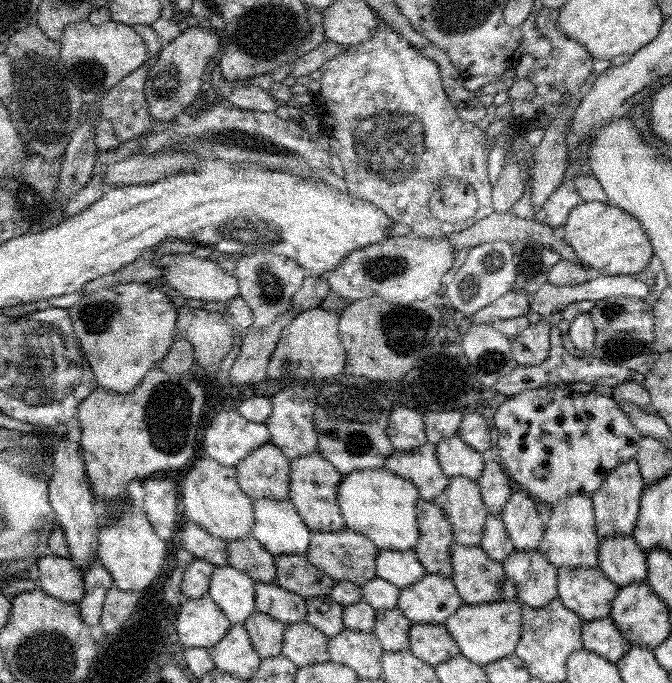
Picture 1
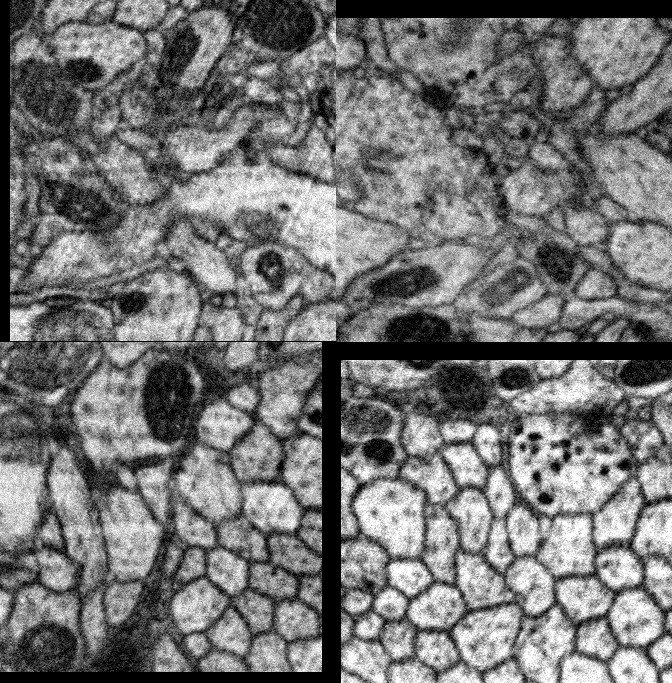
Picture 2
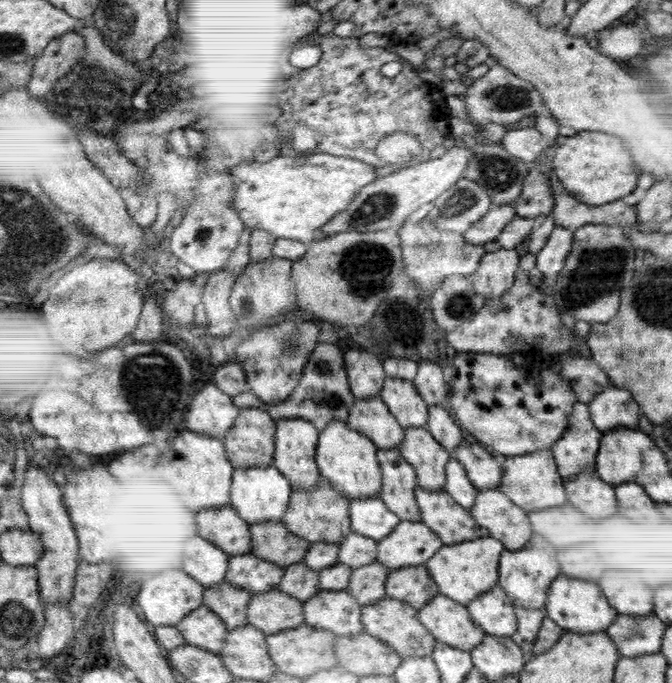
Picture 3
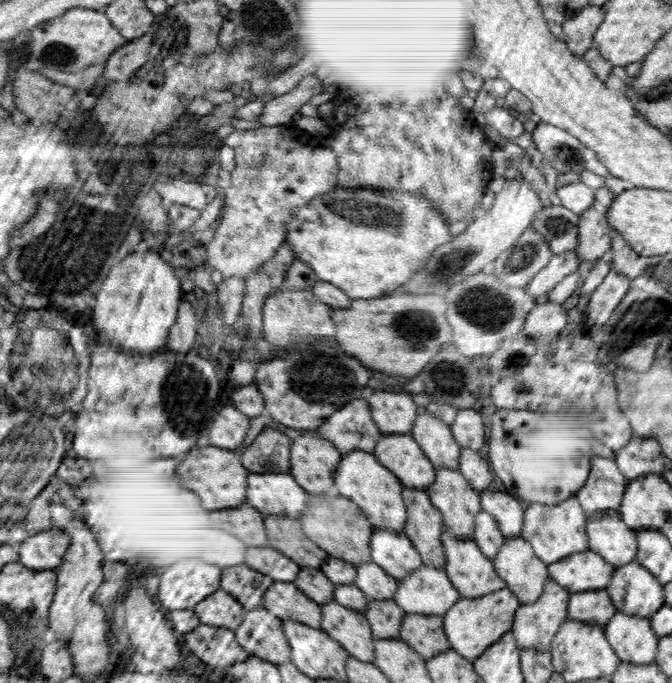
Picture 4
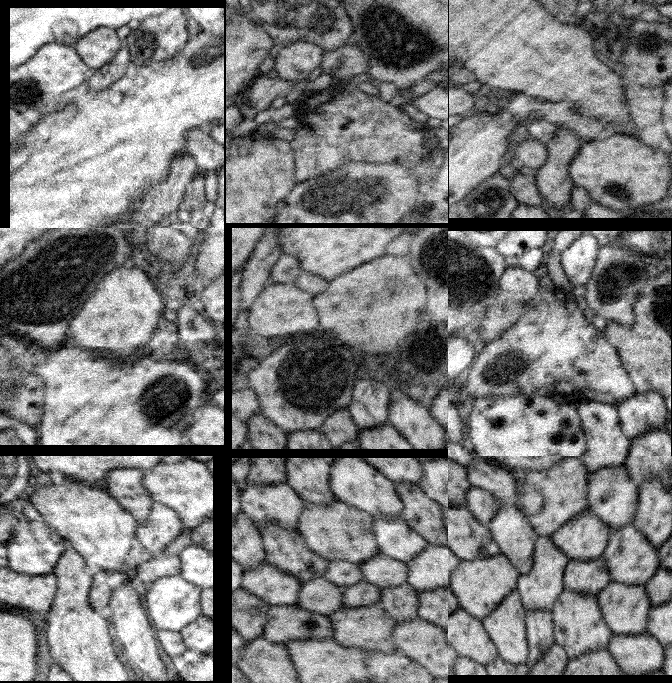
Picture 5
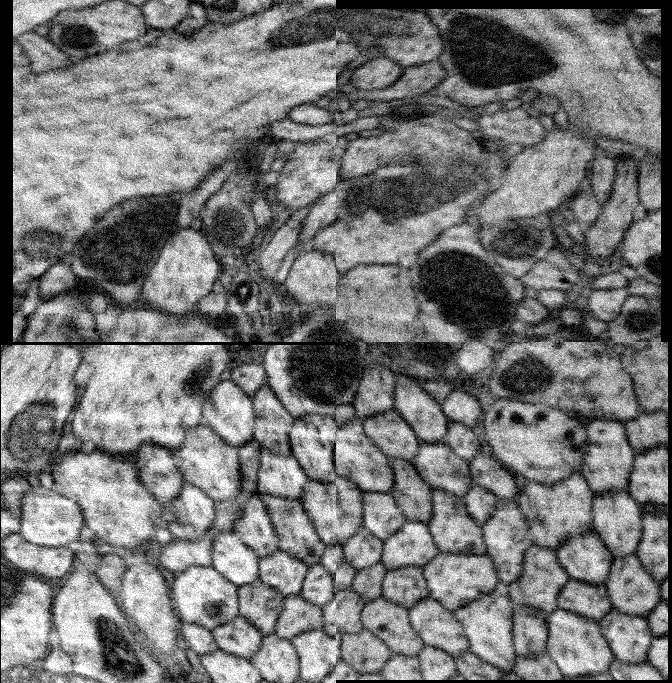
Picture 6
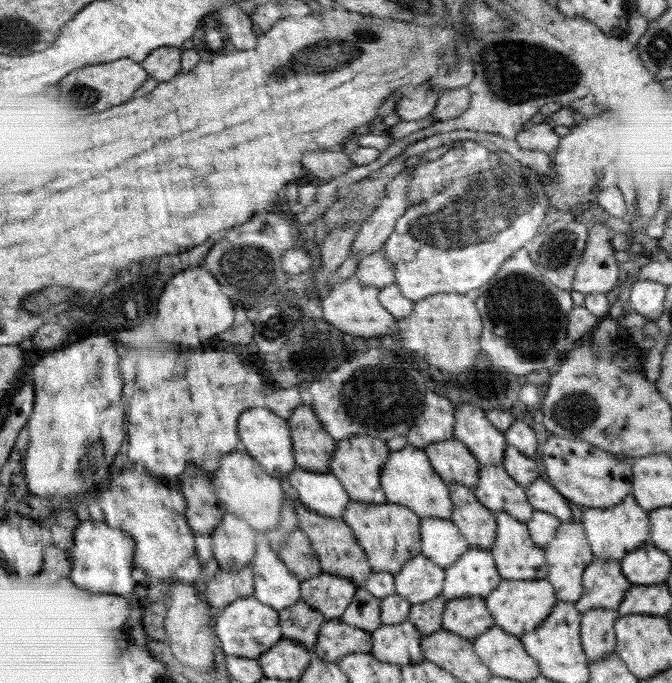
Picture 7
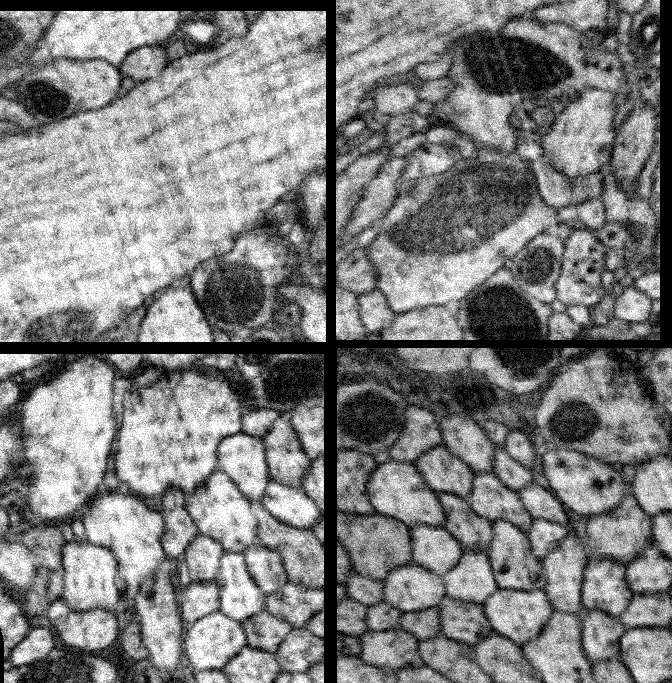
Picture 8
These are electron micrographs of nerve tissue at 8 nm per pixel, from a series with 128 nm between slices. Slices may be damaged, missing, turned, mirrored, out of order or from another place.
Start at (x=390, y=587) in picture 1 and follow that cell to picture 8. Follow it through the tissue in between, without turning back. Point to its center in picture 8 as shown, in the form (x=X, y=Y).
(x=413, y=589)

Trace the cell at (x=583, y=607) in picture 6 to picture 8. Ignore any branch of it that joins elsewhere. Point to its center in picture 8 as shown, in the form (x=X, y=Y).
(x=651, y=611)

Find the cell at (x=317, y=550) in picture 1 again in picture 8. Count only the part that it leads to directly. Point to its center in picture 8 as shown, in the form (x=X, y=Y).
(x=378, y=542)

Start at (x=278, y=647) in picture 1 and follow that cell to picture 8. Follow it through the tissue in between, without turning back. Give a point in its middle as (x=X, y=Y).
(x=265, y=630)

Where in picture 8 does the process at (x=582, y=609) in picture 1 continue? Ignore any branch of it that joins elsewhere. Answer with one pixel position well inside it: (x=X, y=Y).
(x=652, y=573)

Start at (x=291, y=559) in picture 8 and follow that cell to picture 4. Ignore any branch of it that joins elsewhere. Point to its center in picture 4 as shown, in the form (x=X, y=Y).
(x=285, y=535)

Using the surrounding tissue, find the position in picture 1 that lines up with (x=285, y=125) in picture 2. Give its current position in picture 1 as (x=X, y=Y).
(x=280, y=134)

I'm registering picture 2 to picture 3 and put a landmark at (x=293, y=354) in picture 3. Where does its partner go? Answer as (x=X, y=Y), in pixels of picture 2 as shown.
(x=311, y=376)

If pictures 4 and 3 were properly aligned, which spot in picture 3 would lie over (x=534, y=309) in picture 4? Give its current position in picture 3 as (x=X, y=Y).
(x=484, y=249)

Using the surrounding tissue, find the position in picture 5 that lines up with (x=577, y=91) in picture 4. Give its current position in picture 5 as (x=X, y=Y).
(x=529, y=46)

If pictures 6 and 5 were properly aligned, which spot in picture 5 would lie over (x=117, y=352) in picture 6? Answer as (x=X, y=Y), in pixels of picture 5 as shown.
(x=68, y=379)

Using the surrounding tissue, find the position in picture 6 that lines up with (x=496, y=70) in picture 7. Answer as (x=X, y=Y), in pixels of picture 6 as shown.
(x=473, y=51)

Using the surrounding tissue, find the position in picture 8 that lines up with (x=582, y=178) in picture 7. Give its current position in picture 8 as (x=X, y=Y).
(x=562, y=189)

